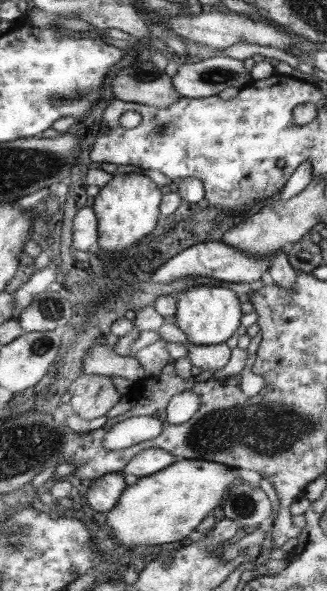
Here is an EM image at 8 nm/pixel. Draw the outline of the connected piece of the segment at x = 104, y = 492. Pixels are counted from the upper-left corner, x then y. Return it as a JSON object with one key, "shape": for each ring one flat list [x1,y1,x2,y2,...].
{"shape":[[122,472,104,474,93,481,86,491,86,503,94,511,109,512,119,503,127,484]]}

